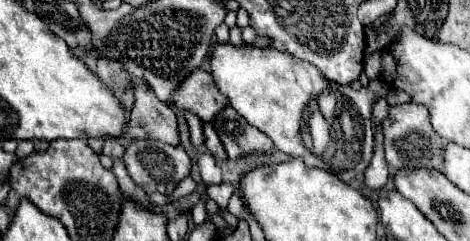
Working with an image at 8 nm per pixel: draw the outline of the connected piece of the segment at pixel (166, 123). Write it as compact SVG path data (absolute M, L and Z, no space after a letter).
M148 85L136 87L134 97L136 103L128 117L126 139L158 139L168 145L180 145L176 113Z

